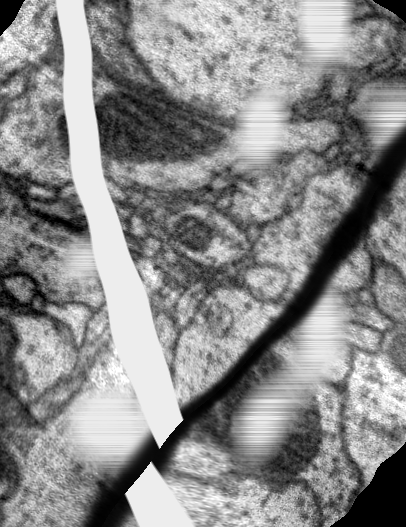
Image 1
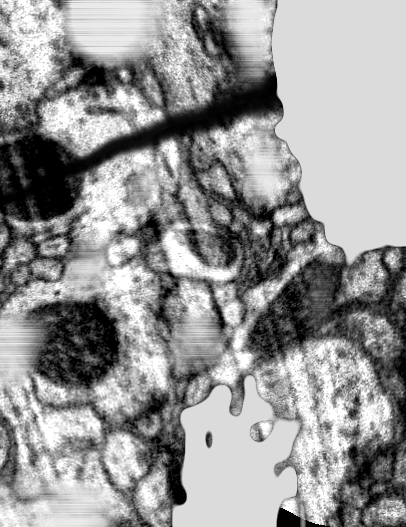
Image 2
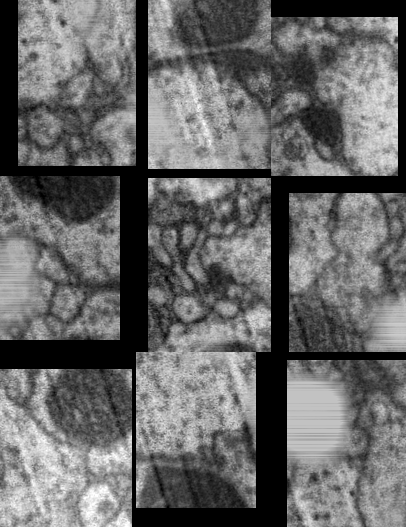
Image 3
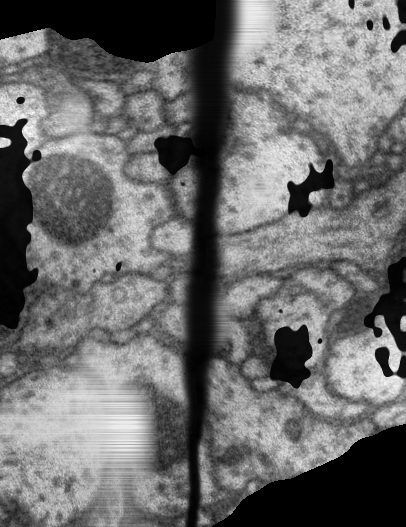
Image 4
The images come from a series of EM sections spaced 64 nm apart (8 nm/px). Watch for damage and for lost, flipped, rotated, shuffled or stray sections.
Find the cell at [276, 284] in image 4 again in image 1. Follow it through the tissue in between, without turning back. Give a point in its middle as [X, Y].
[74, 317]

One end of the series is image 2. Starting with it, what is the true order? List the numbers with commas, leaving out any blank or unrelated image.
2, 1, 4, 3

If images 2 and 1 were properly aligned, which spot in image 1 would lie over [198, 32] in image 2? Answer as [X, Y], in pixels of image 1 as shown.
[17, 477]

